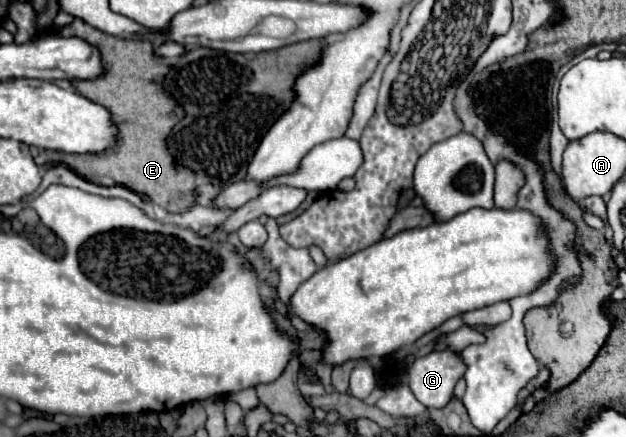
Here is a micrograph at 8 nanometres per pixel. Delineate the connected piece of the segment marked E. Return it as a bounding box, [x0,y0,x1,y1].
[43,19,195,213]

